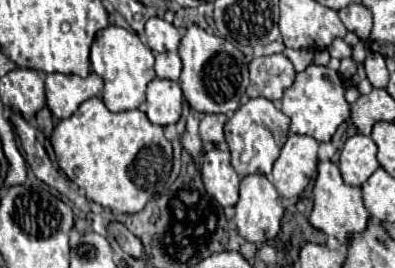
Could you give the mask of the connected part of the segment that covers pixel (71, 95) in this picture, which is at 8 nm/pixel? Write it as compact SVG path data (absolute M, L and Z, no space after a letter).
M90 72L86 78L76 74L48 74L46 76L46 100L48 108L56 118L68 118L76 108L102 92L102 80L98 74Z

